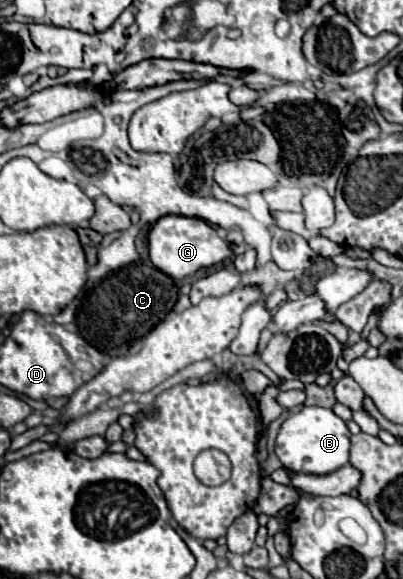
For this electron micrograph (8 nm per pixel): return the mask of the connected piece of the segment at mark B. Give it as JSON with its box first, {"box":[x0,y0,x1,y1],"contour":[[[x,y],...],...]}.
{"box":[276,407,350,475],"contour":[[[302,407],[288,417],[276,437],[276,455],[286,469],[304,475],[328,475],[344,467],[350,457],[350,431],[346,423],[324,407]]]}

